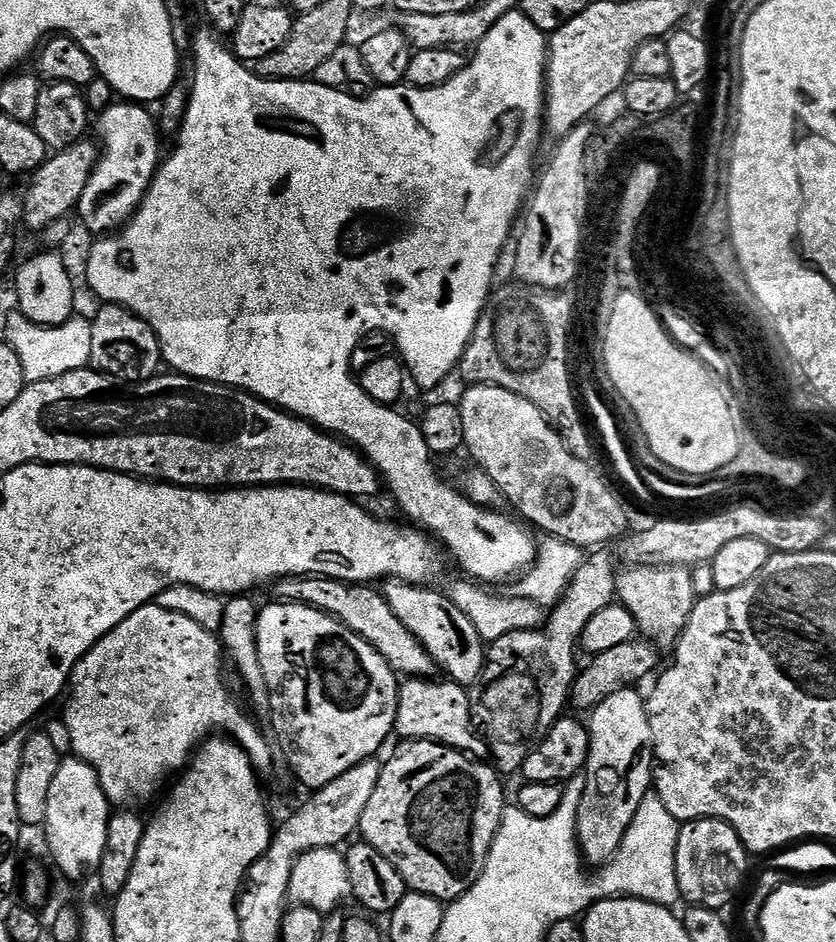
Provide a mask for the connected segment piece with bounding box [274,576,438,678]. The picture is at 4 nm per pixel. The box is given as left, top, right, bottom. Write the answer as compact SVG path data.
M289 576L286 580L277 580L274 584L276 588L275 599L286 604L305 604L311 608L316 608L319 612L325 612L327 616L332 616L339 624L345 624L358 638L370 642L382 658L396 671L400 678L432 678L437 675L438 669L434 658L398 622L398 614L390 610L386 602L383 591L379 587L368 584L350 584L342 580L331 580L328 576Z

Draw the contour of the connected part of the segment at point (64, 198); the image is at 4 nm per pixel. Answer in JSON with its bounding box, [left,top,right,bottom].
[23,138,101,230]

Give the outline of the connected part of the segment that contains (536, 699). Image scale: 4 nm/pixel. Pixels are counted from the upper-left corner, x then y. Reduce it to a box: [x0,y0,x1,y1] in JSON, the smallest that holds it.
[468,551,618,773]

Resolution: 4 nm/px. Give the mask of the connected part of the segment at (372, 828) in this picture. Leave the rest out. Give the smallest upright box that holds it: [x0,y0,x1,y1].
[358,740,506,902]

